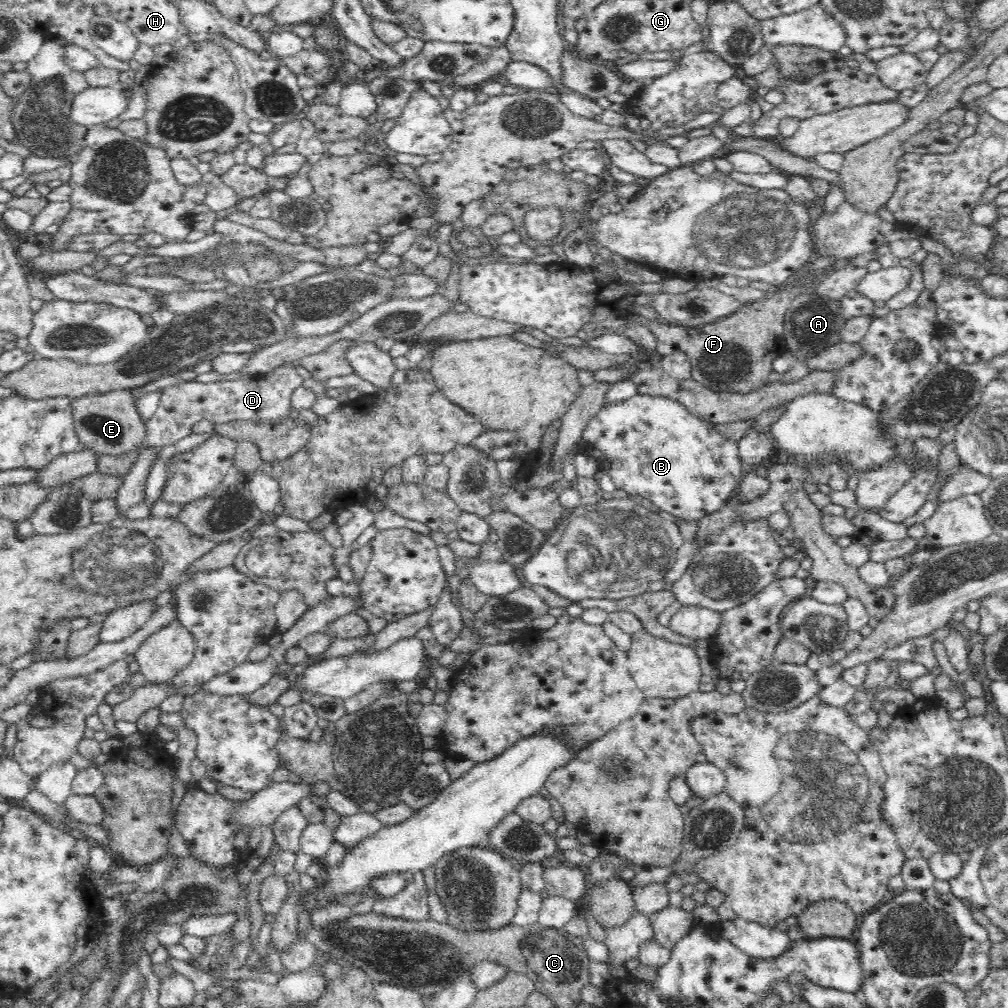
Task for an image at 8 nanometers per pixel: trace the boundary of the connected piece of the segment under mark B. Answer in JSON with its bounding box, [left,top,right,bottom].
[576,393,744,521]

